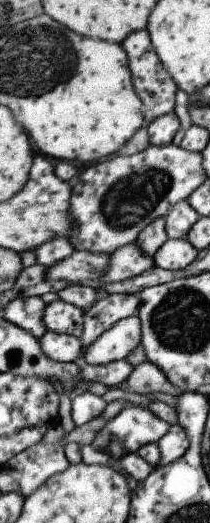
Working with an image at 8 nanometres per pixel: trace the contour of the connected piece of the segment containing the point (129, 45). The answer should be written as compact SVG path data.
M146 29L129 33L121 41L120 45L124 48L125 54L127 55L133 90L136 92L138 99L142 102L143 118L146 124L150 123L159 115L172 112L177 85L160 63Z

